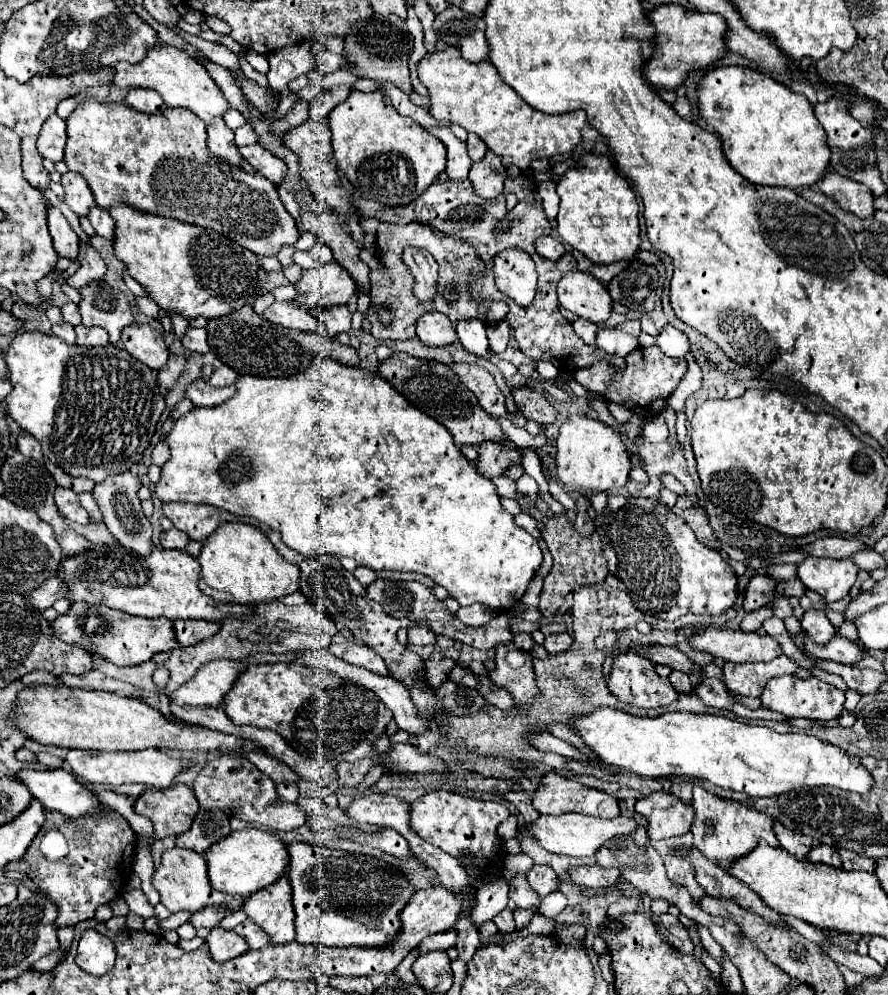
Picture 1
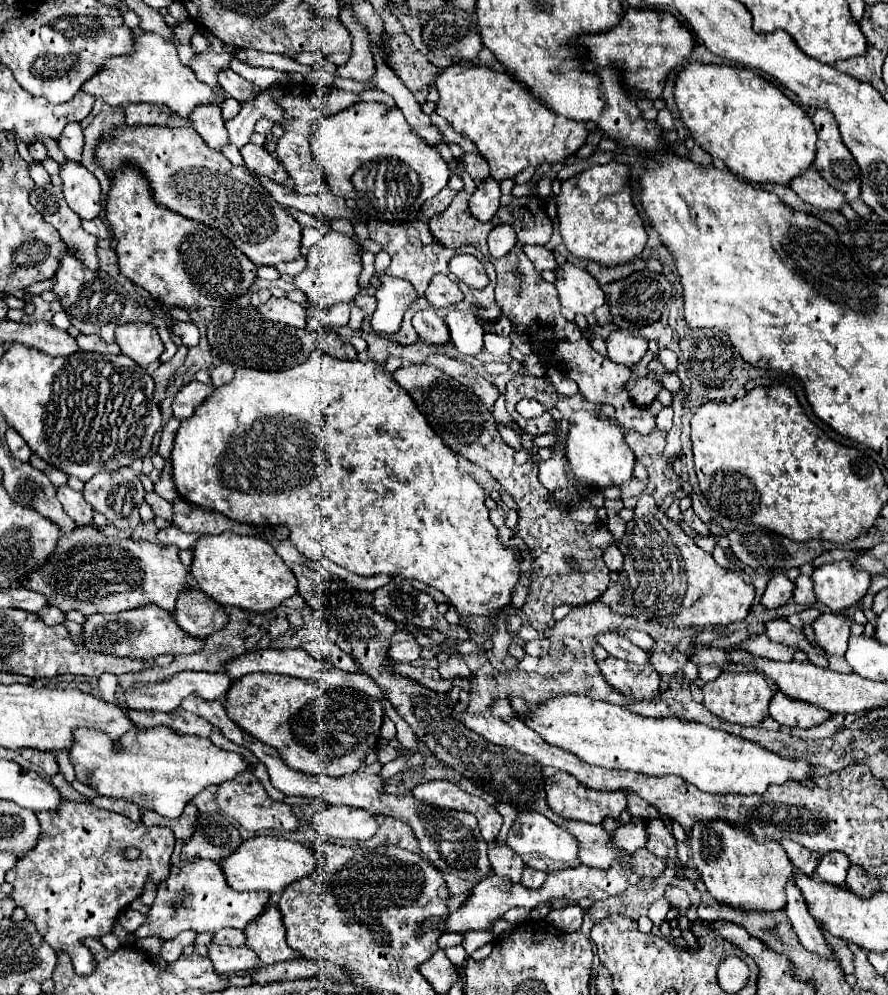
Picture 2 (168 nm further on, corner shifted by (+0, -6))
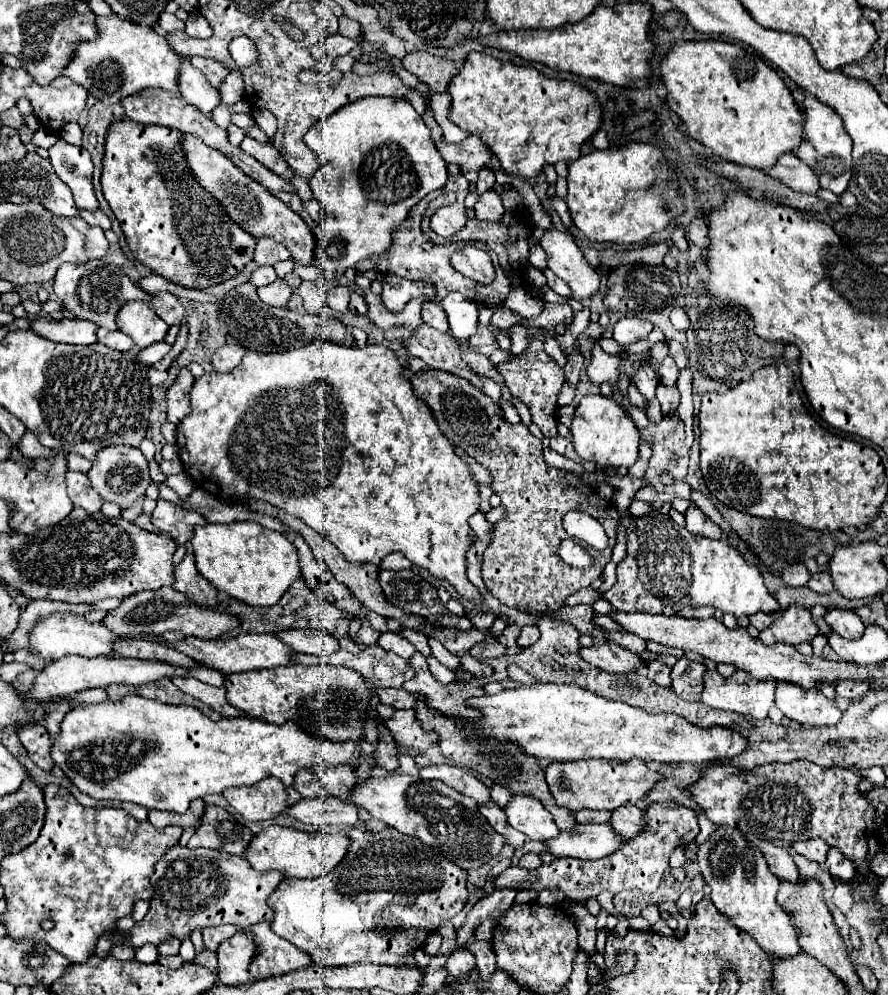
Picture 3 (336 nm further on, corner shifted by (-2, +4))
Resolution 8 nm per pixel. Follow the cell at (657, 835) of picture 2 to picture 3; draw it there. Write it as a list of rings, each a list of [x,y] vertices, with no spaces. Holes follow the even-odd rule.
[[[624,805],[624,807],[618,807],[612,811],[612,817],[608,823],[610,823],[612,831],[618,831],[618,835],[632,839],[644,829],[642,817],[644,817],[642,809],[638,809],[636,805]]]

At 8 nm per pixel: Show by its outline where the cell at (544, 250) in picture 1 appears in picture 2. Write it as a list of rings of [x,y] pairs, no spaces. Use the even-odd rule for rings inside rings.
[[[524,245],[524,253],[528,255],[528,259],[534,263],[534,267],[542,273],[546,269],[556,269],[556,257],[554,251],[542,247],[542,245]]]

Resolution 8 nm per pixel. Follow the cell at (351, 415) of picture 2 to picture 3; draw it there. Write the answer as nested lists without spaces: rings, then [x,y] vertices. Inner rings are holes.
[[[312,341],[306,347],[282,351],[282,353],[256,353],[248,351],[242,359],[242,363],[228,371],[228,373],[206,373],[198,377],[190,391],[190,415],[184,417],[178,423],[176,429],[176,445],[178,455],[184,463],[184,469],[194,479],[196,487],[208,491],[210,495],[216,495],[222,501],[236,503],[240,499],[262,499],[278,509],[288,511],[290,515],[296,515],[306,525],[328,537],[350,563],[374,563],[380,565],[380,561],[400,551],[404,553],[414,565],[428,569],[434,577],[446,579],[452,587],[456,587],[460,599],[470,601],[476,609],[488,609],[476,591],[476,587],[466,577],[466,551],[472,543],[470,539],[470,525],[468,519],[478,511],[480,497],[478,497],[478,483],[470,475],[466,463],[454,453],[454,447],[448,443],[448,439],[442,435],[442,431],[436,427],[436,421],[432,417],[432,411],[426,407],[424,401],[418,401],[418,397],[412,391],[412,383],[404,375],[404,365],[398,361],[394,351],[390,351],[384,345],[366,345],[362,349],[352,349],[344,345],[336,345],[330,341]]]

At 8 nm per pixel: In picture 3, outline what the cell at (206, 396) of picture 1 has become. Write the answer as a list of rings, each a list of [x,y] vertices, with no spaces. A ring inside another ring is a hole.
[[[184,367],[178,375],[178,379],[168,387],[166,391],[166,405],[168,405],[168,421],[170,423],[180,423],[188,413],[190,413],[190,401],[188,393],[194,383],[192,373]]]

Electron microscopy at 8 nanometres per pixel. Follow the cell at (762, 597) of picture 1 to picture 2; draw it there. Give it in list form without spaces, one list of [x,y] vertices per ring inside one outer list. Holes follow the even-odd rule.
[[[774,575],[766,585],[760,605],[764,609],[780,609],[792,599],[792,591],[794,591],[794,583],[786,575]]]

